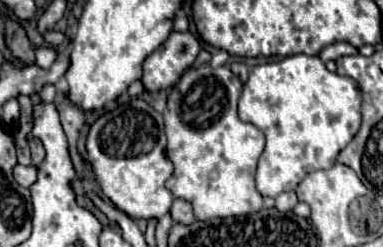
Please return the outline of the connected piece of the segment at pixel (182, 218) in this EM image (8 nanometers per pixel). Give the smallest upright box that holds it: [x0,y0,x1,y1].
[171,199,195,225]

